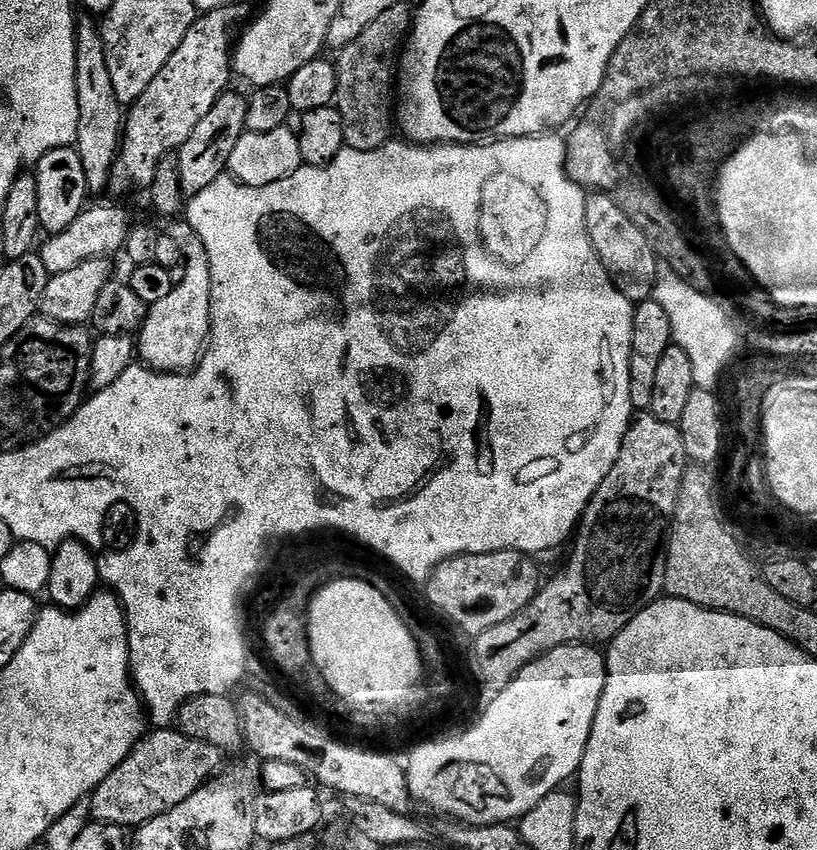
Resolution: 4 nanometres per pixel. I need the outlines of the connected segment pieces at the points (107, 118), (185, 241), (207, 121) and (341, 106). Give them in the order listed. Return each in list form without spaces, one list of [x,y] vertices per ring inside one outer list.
[[[91,15],[76,16],[76,93],[78,94],[78,126],[74,130],[74,147],[80,156],[82,174],[86,178],[88,192],[108,192],[108,179],[116,165],[116,157],[122,139],[122,106],[114,94],[114,82],[110,82],[110,66],[106,66],[106,50],[97,21]]]
[[[172,218],[167,221],[166,235],[178,242],[178,250],[182,261],[182,273],[177,279],[176,287],[170,290],[162,302],[151,305],[148,316],[141,326],[140,356],[153,372],[187,373],[195,369],[208,342],[208,333],[212,327],[210,318],[210,258],[206,254],[206,246],[202,246],[202,238],[190,225],[187,219]]]
[[[229,90],[218,98],[218,102],[214,102],[210,114],[206,114],[206,118],[202,118],[198,126],[194,126],[194,134],[190,134],[190,138],[186,138],[186,142],[178,150],[178,178],[182,178],[185,197],[202,194],[202,190],[206,190],[210,182],[225,175],[230,153],[246,130],[244,123],[247,109],[247,99],[243,95],[240,97],[235,90]]]
[[[397,2],[390,6],[390,10],[382,10],[354,42],[350,42],[345,48],[339,49],[335,57],[336,77],[338,78],[338,90],[334,106],[342,114],[342,134],[345,145],[359,152],[369,152],[378,150],[382,145],[389,143],[393,139],[394,133],[394,89],[398,84],[398,61],[402,55],[402,49],[412,30],[414,19],[413,9],[408,9],[404,2]]]

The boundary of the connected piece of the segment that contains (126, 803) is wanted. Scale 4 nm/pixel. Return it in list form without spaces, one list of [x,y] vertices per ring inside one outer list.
[[[156,730],[153,733],[153,736],[145,735],[130,755],[96,787],[90,797],[93,821],[135,830],[150,822],[150,818],[174,810],[178,802],[186,802],[190,794],[209,783],[211,772],[222,759],[219,748],[190,738],[179,730]]]

